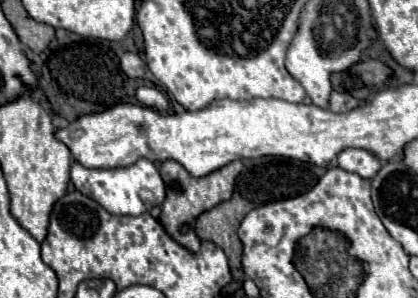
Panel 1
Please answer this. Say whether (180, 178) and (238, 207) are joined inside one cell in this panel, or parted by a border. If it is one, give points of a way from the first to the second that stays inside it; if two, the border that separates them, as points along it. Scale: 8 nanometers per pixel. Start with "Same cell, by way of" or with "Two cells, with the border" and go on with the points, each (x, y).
Two cells, with the border (201, 241), (195, 232), (198, 217), (202, 213), (222, 204), (224, 201), (231, 200), (234, 191)

